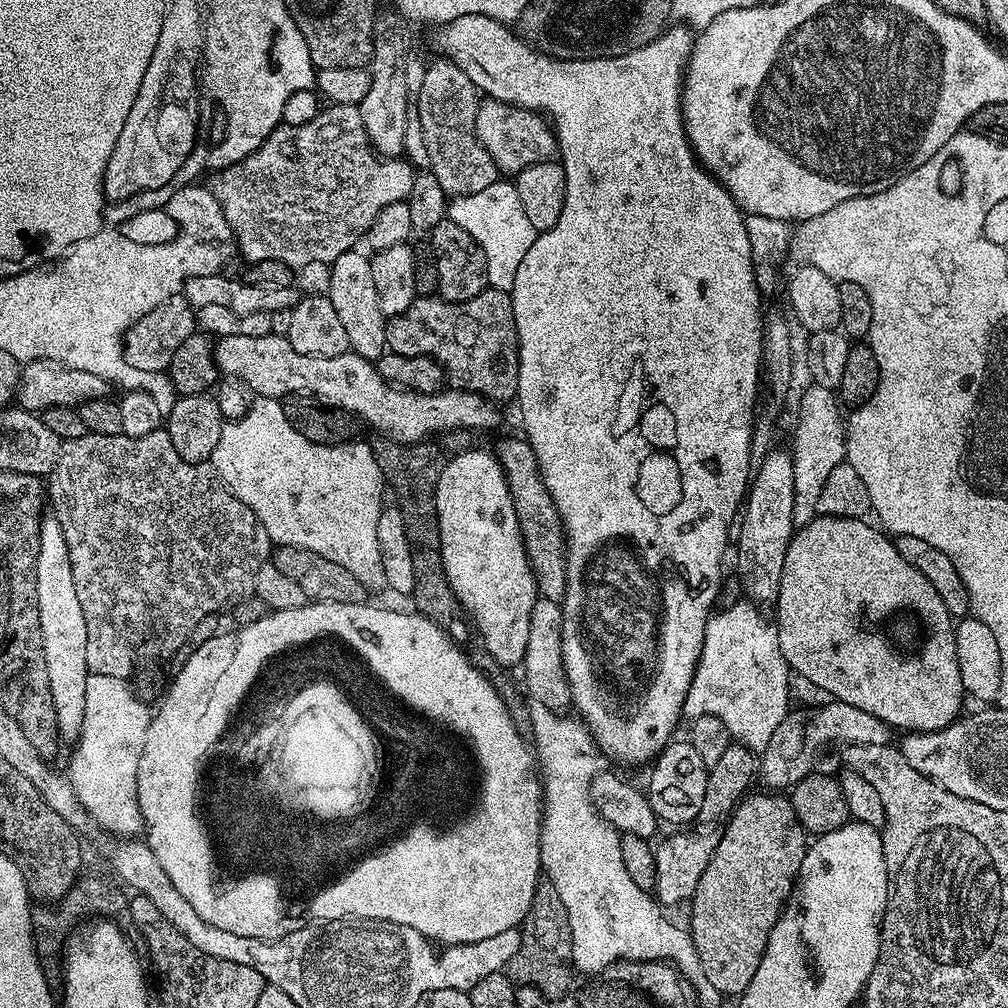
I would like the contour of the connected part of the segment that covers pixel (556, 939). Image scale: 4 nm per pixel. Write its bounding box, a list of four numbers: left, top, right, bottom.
[506,882,574,998]

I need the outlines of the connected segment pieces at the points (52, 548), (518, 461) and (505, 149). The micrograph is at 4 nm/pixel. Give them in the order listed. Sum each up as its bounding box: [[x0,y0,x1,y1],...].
[[36,514,90,742],[498,439,566,602],[476,99,558,176]]

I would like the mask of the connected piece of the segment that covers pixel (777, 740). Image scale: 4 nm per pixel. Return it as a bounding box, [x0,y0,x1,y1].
[758,699,894,790]

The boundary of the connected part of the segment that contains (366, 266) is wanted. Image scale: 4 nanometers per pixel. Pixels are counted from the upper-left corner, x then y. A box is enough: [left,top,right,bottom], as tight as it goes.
[326,250,388,362]

